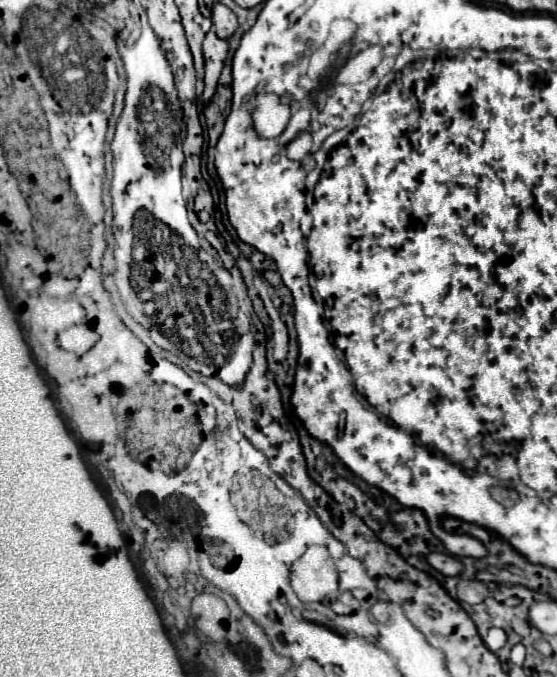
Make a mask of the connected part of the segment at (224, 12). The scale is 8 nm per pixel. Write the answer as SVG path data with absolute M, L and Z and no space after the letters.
M216 2L216 4L212 6L210 18L212 18L212 26L214 26L218 38L224 38L224 40L226 40L226 38L230 38L230 36L236 32L236 28L238 28L236 14L234 14L228 6L224 6L222 2Z

